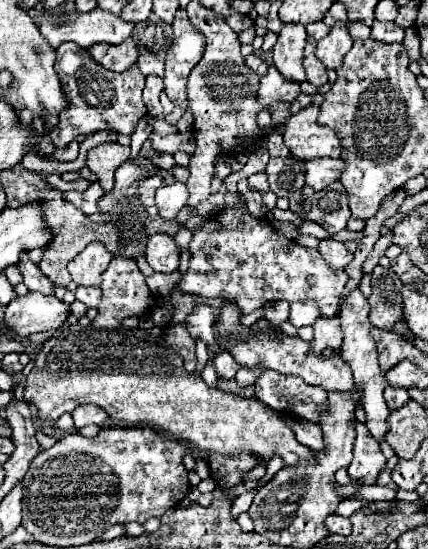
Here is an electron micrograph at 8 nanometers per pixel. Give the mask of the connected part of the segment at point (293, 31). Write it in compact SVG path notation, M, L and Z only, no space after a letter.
M285 24L277 44L273 46L273 66L293 82L306 81L303 67L303 48L307 44L307 32L301 24Z

